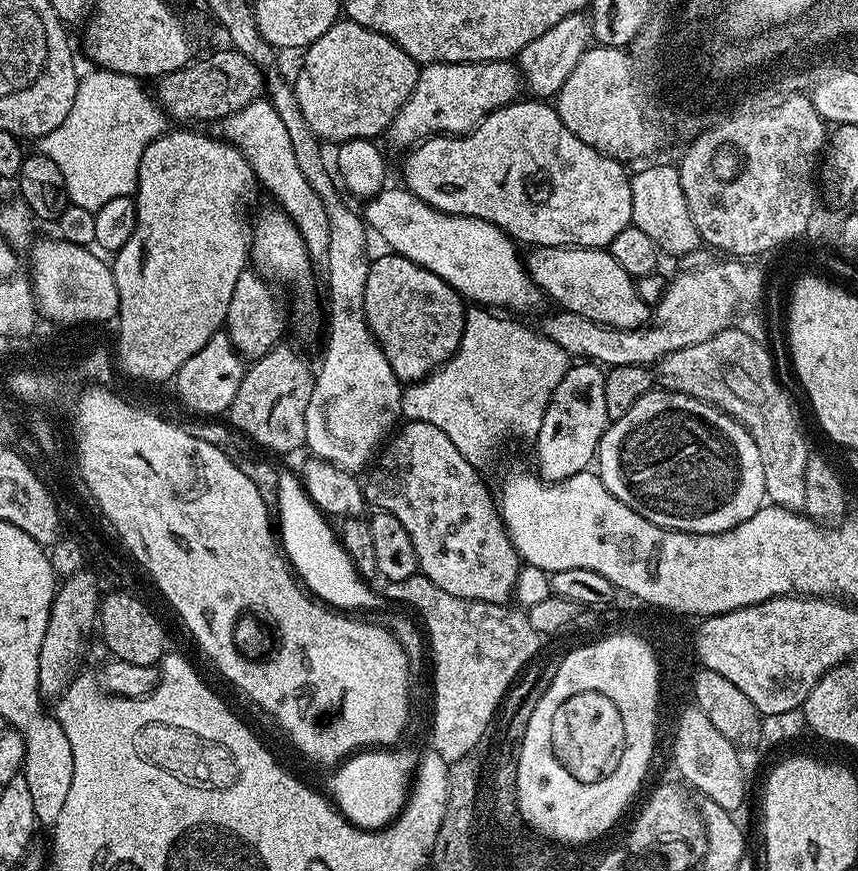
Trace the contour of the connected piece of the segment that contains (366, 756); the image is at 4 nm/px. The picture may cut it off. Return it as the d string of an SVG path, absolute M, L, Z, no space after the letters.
M401 746L361 750L335 767L335 774L330 782L331 799L356 828L381 831L389 826L404 808L420 754L410 746Z

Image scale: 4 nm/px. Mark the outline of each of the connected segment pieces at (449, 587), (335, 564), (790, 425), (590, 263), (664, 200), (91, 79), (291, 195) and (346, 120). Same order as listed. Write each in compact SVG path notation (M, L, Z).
M409 420L379 449L374 463L367 469L368 481L365 479L362 484L364 499L373 509L394 514L406 526L406 534L414 542L414 554L418 554L419 575L430 578L434 586L446 590L446 594L454 594L454 598L507 605L513 599L522 561L504 529L494 492L484 485L476 470L477 465L463 457L437 426Z
M279 471L278 534L282 550L301 583L320 601L342 612L354 610L379 611L384 604L383 595L372 590L365 577L346 554L329 519L316 507L304 491L303 481L292 472Z
M729 326L704 342L669 352L656 368L659 385L674 393L684 393L714 405L734 417L754 438L761 455L765 497L781 508L803 509L805 502L805 466L810 455L801 420L796 416L789 394L776 381L774 364L764 344L756 342L736 326Z
M536 248L532 257L527 257L526 267L537 288L545 297L553 300L553 305L566 312L577 312L587 320L604 324L607 328L639 328L650 319L650 306L638 298L636 280L603 248Z
M654 164L629 177L631 182L632 223L645 231L656 242L657 247L674 258L699 249L700 235L693 224L689 207L686 206L685 192L681 186L679 169L675 165Z
M103 70L91 71L80 76L70 114L66 114L66 119L62 126L58 126L58 130L50 130L50 134L40 137L38 151L50 158L50 162L54 162L58 170L62 170L62 178L66 178L69 201L95 213L113 198L132 196L135 193L142 154L146 146L150 146L150 142L169 131L170 120L164 109L157 104L155 95L149 89L147 92L137 77Z
M266 98L250 102L246 110L238 110L226 119L219 121L219 135L241 152L248 160L252 172L261 185L268 187L276 200L275 203L296 224L306 242L306 250L310 254L313 265L324 270L330 258L330 218L326 218L326 206L322 206L322 198L314 194L310 182L306 182L298 162L294 159L294 145L290 142L290 133L278 118L278 110Z
M347 18L337 20L322 38L311 41L303 56L304 65L294 79L298 110L324 142L383 137L420 77L421 65L406 50Z

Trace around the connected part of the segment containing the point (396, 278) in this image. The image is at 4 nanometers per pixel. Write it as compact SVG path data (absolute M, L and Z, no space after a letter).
M387 254L371 261L366 278L366 322L386 354L394 374L402 382L413 382L431 375L436 368L447 362L462 342L465 301L438 274L410 262L404 256Z

